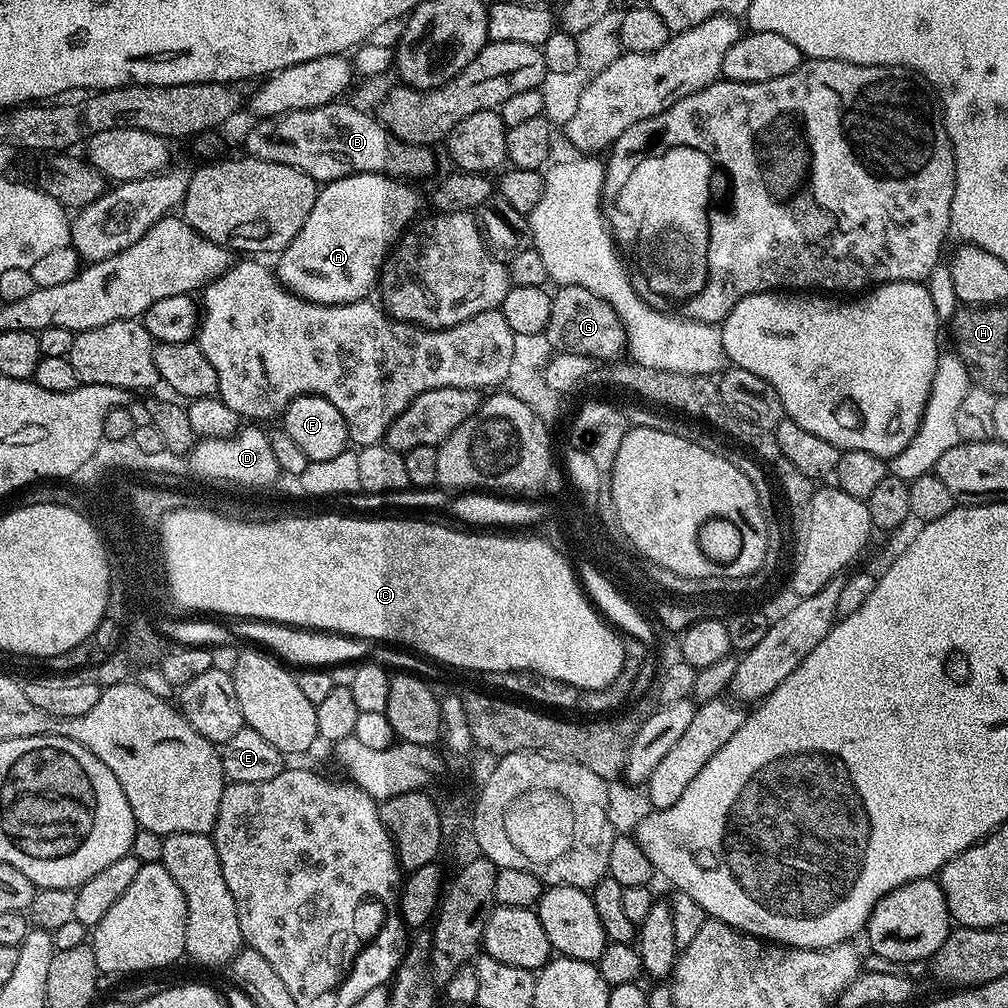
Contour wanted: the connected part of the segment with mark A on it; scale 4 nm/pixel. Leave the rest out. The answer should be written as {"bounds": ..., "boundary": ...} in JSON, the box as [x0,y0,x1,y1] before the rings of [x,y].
{"bounds":[274,172,420,304],"boundary":[[[369,172],[327,181],[317,191],[306,226],[279,253],[280,261],[274,264],[276,277],[289,292],[315,304],[353,304],[369,299],[384,259],[417,219],[420,196],[412,188],[397,177]]]}

